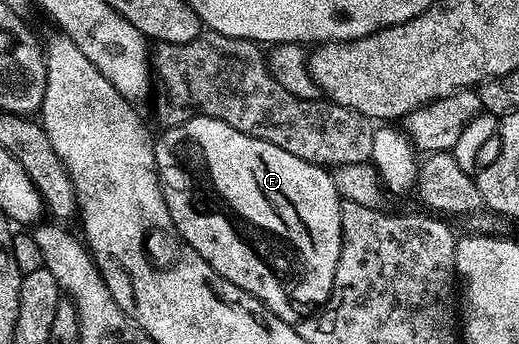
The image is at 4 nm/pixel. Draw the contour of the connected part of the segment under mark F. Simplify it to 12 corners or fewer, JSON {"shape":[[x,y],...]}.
{"shape":[[213,117],[154,141],[184,242],[289,323],[328,301],[332,173]]}

